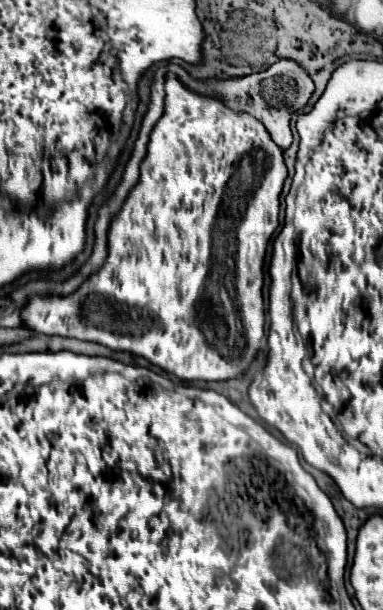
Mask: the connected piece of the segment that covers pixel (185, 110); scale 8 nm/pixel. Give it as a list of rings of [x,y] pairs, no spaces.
[[[166,76],[166,106],[164,114],[154,126],[150,134],[148,154],[140,166],[138,186],[126,198],[120,214],[114,218],[114,224],[108,232],[108,260],[98,274],[92,274],[76,292],[70,296],[42,296],[30,298],[26,308],[22,308],[22,324],[32,328],[36,334],[58,334],[70,336],[78,340],[98,342],[110,350],[126,350],[136,356],[144,356],[154,366],[176,374],[180,380],[228,380],[236,378],[248,370],[256,352],[262,348],[264,340],[264,300],[262,300],[262,284],[264,284],[264,252],[272,232],[278,228],[278,210],[280,210],[280,192],[286,180],[286,166],[282,160],[282,150],[270,140],[266,128],[254,120],[252,116],[242,116],[230,112],[222,102],[214,98],[200,96],[188,88],[184,88],[176,76]]]

